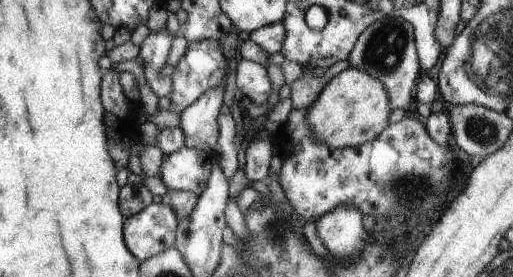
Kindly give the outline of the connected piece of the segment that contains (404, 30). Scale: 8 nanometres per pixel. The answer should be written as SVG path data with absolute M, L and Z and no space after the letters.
M382 16L370 23L354 43L347 61L352 68L373 76L389 93L391 111L413 105L413 89L417 77L422 72L414 46L412 25L402 17Z

